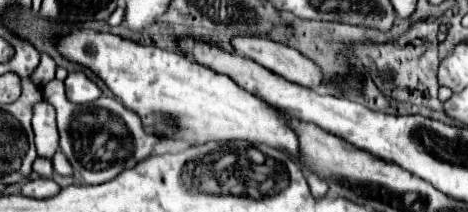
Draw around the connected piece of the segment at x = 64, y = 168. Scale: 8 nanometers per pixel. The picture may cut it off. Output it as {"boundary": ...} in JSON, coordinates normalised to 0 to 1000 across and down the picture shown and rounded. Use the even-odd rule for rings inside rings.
{"boundary":[[[120,712],[120,731],[111,741],[111,778],[115,778],[120,816],[128,816],[128,825],[154,825],[154,788],[150,788],[150,769],[137,741],[132,712]]]}

